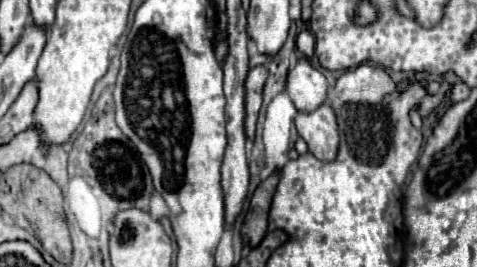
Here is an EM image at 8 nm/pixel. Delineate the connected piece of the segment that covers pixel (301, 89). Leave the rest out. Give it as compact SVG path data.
M306 58L298 60L296 68L290 70L286 88L296 110L300 112L316 110L326 100L326 92L328 92L324 74L312 68Z

